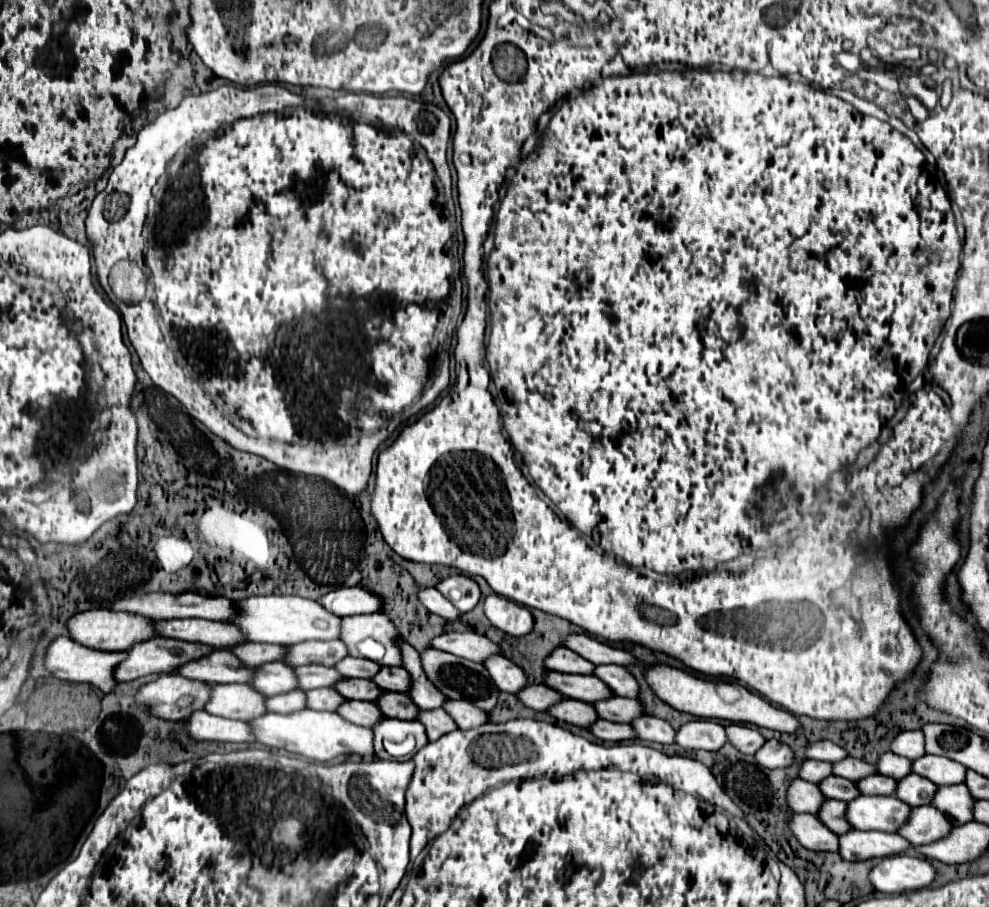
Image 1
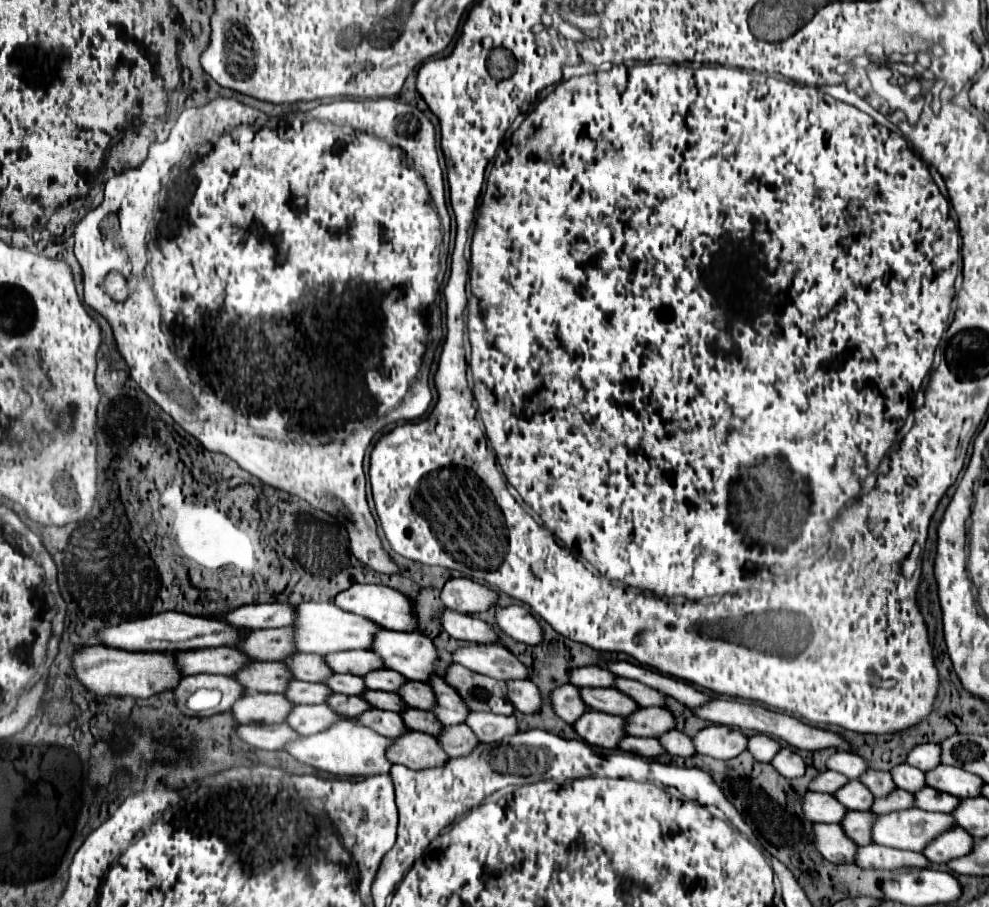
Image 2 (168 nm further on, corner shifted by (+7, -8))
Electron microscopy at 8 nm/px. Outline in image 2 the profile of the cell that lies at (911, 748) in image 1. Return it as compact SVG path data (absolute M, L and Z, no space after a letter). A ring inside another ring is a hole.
M937 744L915 746L915 750L909 750L909 756L905 756L905 762L927 772L939 764L939 746Z

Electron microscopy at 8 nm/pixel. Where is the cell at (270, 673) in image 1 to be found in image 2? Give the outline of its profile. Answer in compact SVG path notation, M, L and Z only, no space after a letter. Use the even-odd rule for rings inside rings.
M289 680L283 694L295 706L297 704L323 704L331 696L331 690L327 686L321 686L321 684L309 684L309 682L301 682L301 680Z

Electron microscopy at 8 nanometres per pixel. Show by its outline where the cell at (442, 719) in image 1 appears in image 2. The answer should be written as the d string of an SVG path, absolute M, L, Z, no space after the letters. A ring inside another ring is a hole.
M457 724L457 726L443 726L441 734L437 736L437 742L441 748L445 748L447 756L463 756L465 752L469 754L479 740L475 734L469 730L467 724Z

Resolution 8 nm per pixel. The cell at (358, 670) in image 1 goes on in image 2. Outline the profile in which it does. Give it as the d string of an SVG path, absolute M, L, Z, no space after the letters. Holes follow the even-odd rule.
M387 668L371 670L369 674L361 678L369 690L385 690L385 692L395 692L405 682L401 674L397 674L395 670L387 670Z

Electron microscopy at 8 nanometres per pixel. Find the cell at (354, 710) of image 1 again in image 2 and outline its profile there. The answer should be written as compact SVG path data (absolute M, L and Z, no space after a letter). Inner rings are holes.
M377 708L367 710L365 714L359 714L357 724L367 726L367 728L371 728L377 734L387 736L387 738L397 738L407 730L397 712L385 712L385 710L377 710Z

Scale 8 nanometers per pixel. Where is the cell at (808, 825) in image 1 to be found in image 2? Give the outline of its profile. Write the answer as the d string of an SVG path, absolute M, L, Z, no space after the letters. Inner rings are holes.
M813 824L813 834L815 834L815 848L825 860L833 864L853 862L857 846L849 842L839 824Z

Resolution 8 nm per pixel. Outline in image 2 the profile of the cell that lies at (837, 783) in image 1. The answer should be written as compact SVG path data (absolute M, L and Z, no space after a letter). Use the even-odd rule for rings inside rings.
M851 780L845 786L841 786L841 790L837 790L833 794L847 810L869 810L873 804L873 794L861 786L861 782Z

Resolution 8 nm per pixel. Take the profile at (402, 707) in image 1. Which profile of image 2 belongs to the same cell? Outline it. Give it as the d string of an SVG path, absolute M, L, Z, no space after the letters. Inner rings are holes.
M405 708L401 712L401 718L403 718L403 722L409 730L419 730L419 732L433 734L433 736L439 734L439 730L441 730L441 724L437 722L437 718L431 712L425 712L425 710Z

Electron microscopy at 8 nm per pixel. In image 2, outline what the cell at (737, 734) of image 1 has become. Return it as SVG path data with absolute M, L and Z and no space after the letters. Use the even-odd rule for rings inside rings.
M755 734L747 742L747 750L753 754L753 758L757 758L757 762L769 762L777 754L779 748L781 746L765 734Z

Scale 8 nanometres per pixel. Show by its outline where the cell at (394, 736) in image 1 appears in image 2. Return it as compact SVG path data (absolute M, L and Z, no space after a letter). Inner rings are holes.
M407 730L401 738L393 740L387 750L387 758L393 764L403 764L413 770L443 766L443 762L447 762L445 752L439 748L433 736L413 730Z

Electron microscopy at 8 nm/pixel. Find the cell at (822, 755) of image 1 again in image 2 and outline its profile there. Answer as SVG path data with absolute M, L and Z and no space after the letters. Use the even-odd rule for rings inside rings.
M837 750L835 754L831 754L827 758L825 766L827 766L827 770L835 770L835 772L845 774L849 780L857 780L865 772L865 768L867 768L863 758L851 754L847 750Z

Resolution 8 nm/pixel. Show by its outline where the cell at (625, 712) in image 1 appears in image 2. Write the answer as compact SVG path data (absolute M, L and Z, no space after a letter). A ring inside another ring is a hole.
M639 708L625 716L625 734L655 738L665 730L673 730L675 718L665 708Z

